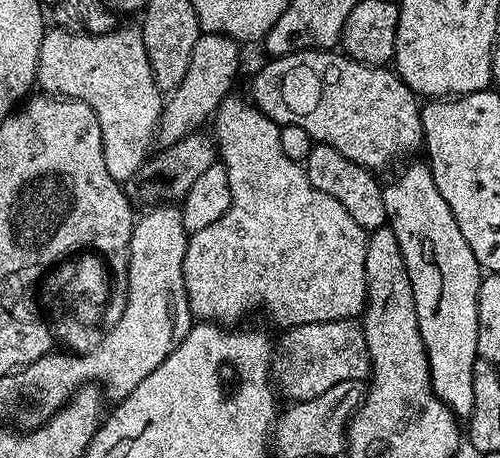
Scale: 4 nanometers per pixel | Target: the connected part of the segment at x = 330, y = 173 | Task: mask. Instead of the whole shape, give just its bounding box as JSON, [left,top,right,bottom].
[306,143,388,233]

